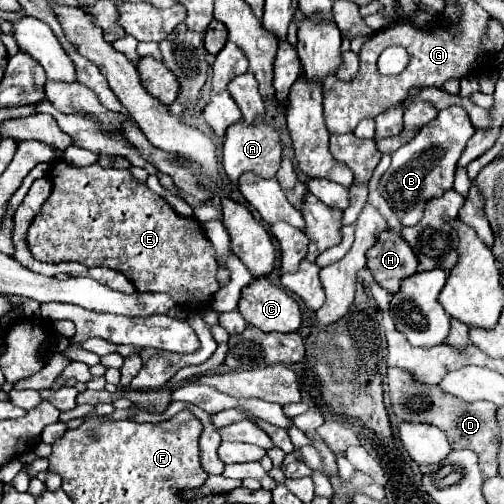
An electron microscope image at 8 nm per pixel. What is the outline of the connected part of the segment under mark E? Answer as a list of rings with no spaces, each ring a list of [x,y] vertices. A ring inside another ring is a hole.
[[[55,161],[49,179],[53,181],[53,191],[27,231],[27,247],[37,261],[77,261],[85,267],[109,267],[121,271],[133,285],[137,285],[137,291],[165,291],[173,295],[177,305],[191,303],[189,309],[199,309],[199,305],[205,309],[209,305],[221,285],[215,277],[217,263],[213,261],[213,249],[209,249],[209,241],[205,241],[199,221],[177,215],[163,197],[155,195],[147,183],[137,181],[129,169],[101,169],[97,163],[75,167],[65,161]]]

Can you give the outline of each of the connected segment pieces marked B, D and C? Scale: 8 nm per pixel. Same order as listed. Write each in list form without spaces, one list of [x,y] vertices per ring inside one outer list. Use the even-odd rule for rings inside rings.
[[[451,105],[437,113],[407,145],[391,155],[391,165],[379,181],[379,191],[405,227],[413,227],[421,221],[427,201],[441,197],[453,187],[453,175],[457,161],[467,147],[467,141],[475,133],[467,111],[459,105]]]
[[[389,369],[387,371],[387,385],[389,385],[389,397],[393,413],[399,421],[407,423],[427,423],[437,425],[449,439],[453,449],[471,449],[479,457],[479,465],[485,477],[497,475],[497,453],[501,445],[499,435],[499,423],[495,419],[497,407],[487,401],[475,401],[475,403],[463,403],[457,401],[457,397],[445,393],[439,385],[423,385],[413,381],[409,371],[403,369]]]
[[[265,277],[245,287],[239,301],[239,313],[261,331],[289,333],[297,331],[303,323],[297,301],[283,289],[271,285]]]

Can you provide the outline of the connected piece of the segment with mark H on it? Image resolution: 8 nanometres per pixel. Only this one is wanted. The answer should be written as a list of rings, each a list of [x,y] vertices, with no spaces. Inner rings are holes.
[[[383,231],[367,251],[367,269],[383,289],[397,293],[401,281],[417,273],[417,257],[413,257],[413,251],[399,233]]]

